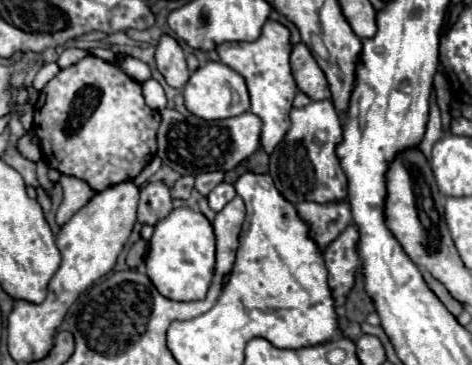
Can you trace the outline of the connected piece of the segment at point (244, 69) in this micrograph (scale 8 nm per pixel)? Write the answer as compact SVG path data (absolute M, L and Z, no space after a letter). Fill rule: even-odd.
M268 20L264 24L260 38L254 42L224 42L216 46L220 62L236 70L246 80L250 92L250 112L262 120L260 144L266 150L266 154L272 154L272 150L280 144L280 140L286 136L290 128L288 112L292 110L292 100L298 92L290 72L290 48L292 46L288 28L274 20Z

